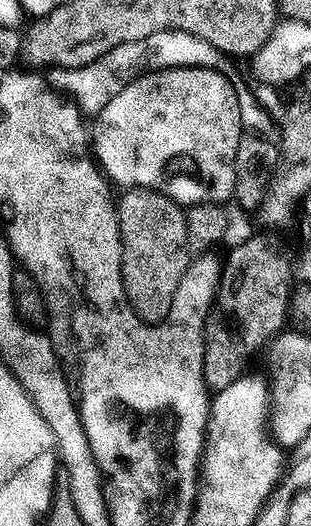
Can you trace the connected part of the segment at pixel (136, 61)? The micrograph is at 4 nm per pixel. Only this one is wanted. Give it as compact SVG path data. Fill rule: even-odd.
M158 31L154 35L146 35L146 39L138 39L134 43L122 43L114 47L114 51L106 51L94 63L86 63L86 67L73 69L53 69L46 80L57 94L63 95L80 111L81 114L98 115L134 79L144 73L153 73L159 69L215 69L225 64L225 54L220 53L206 39L198 39L198 35L190 35L186 31Z

